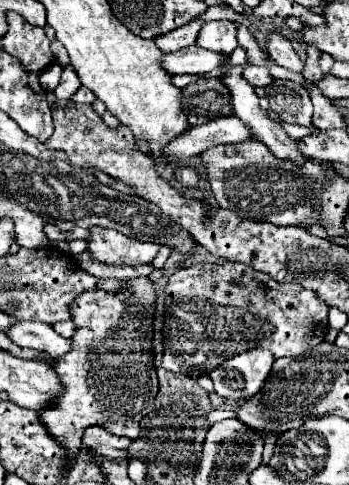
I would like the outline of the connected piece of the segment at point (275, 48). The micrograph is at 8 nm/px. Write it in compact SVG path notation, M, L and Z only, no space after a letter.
M270 32L270 40L268 40L268 54L270 58L278 64L284 66L296 74L302 74L304 70L304 62L298 58L298 54L292 50L290 40L286 40L280 32Z

